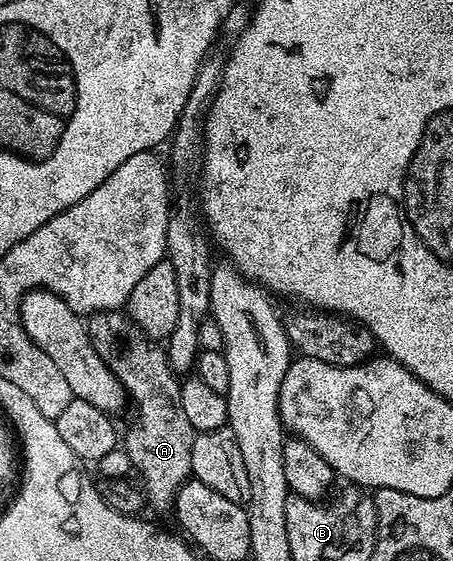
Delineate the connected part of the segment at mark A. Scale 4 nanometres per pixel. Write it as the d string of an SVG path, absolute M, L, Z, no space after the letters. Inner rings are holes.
M123 310L97 311L87 320L86 330L98 357L106 361L108 368L118 377L118 381L124 387L125 396L136 402L136 412L132 415L132 424L128 432L123 432L122 447L128 452L135 474L140 474L139 482L147 506L156 511L171 512L176 506L176 494L178 489L192 475L190 465L190 449L194 449L194 441L198 432L190 425L186 418L186 412L182 409L182 397L180 396L181 380L177 372L168 364L168 352L159 342L153 341L144 334L144 330L128 318Z

